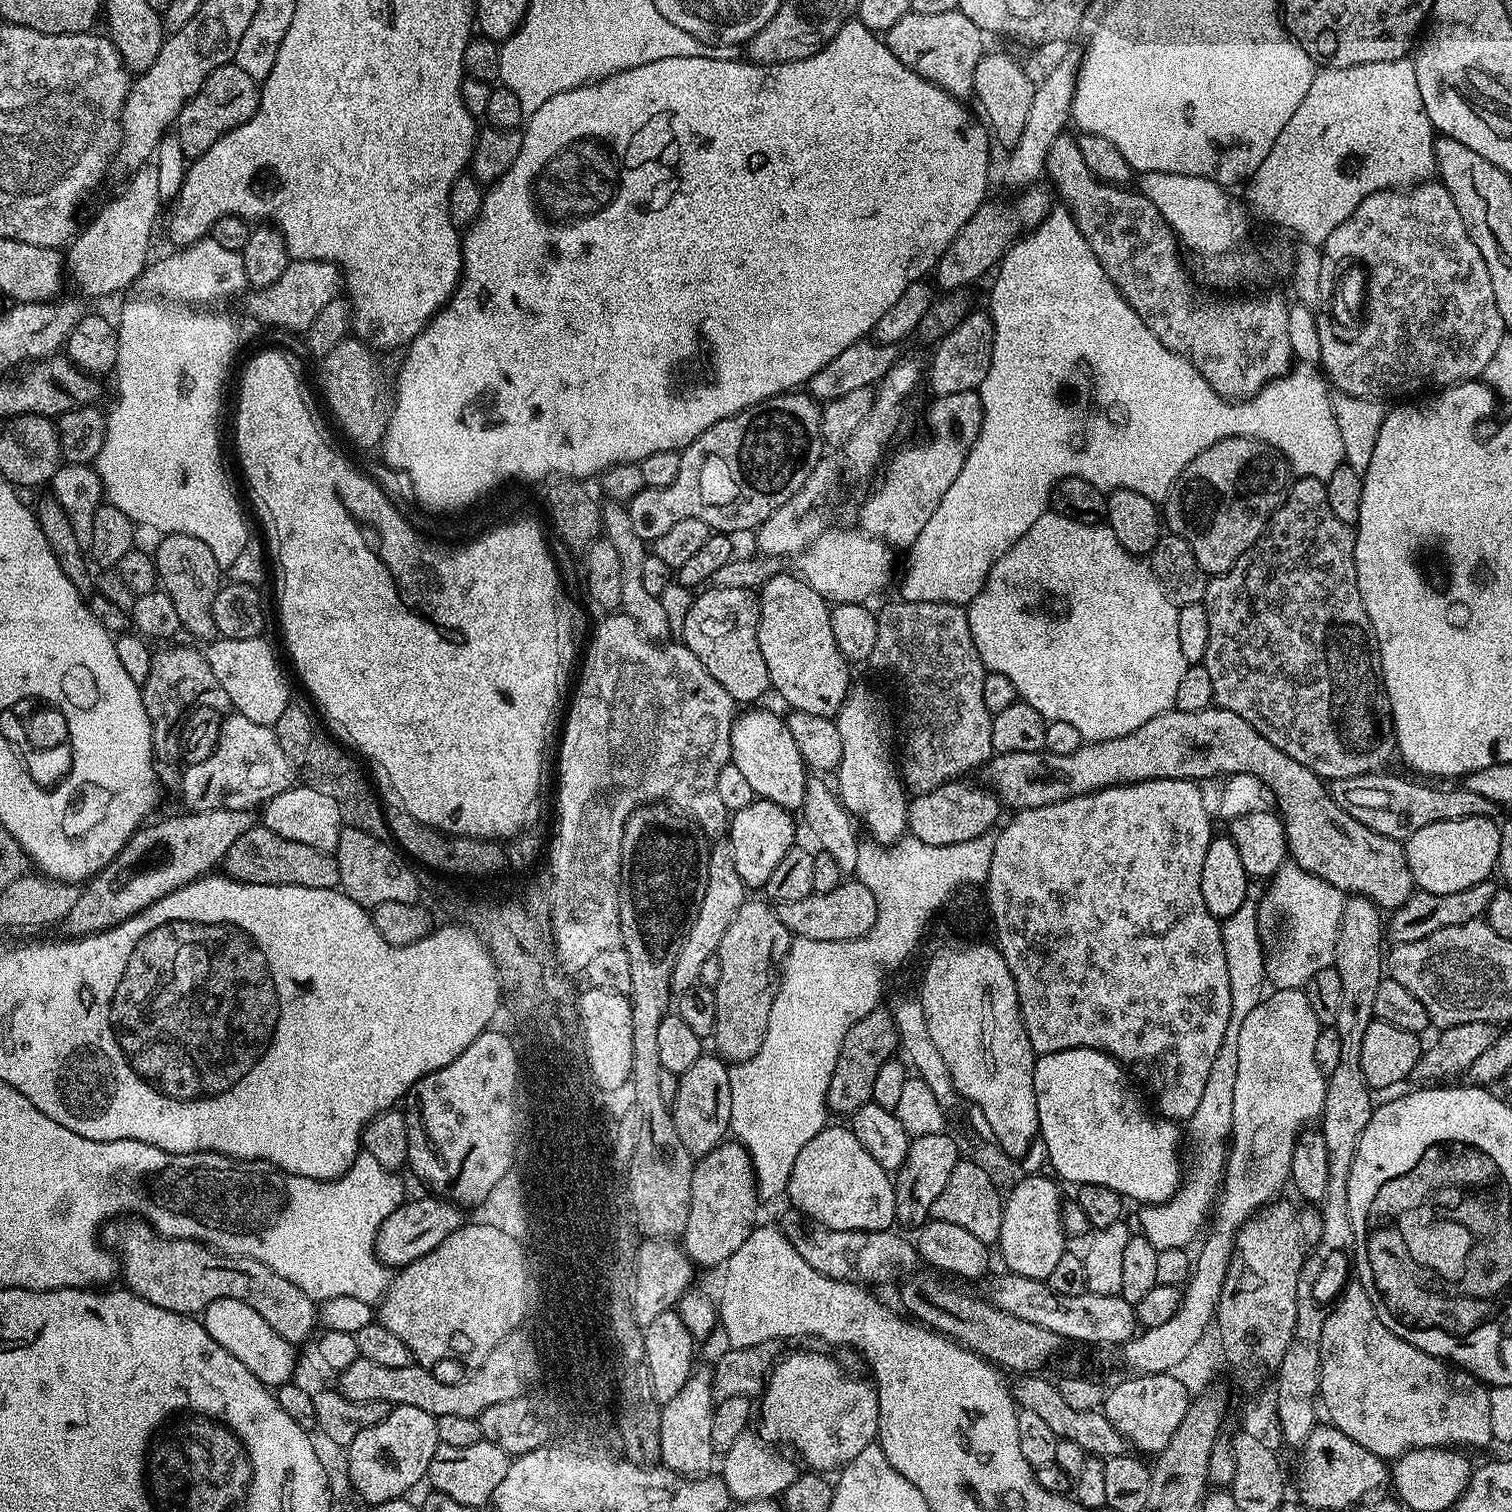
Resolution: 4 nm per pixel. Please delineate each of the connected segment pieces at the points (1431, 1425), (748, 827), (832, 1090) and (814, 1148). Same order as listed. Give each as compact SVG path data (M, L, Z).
M1359 1282L1351 1283L1343 1285L1338 1299L1328 1309L1326 1326L1322 1328L1320 1396L1323 1411L1325 1408L1332 1419L1329 1420L1331 1427L1342 1430L1346 1438L1354 1438L1358 1446L1381 1458L1399 1458L1416 1448L1463 1446L1468 1449L1491 1445L1489 1389L1463 1368L1457 1368L1439 1356L1426 1354L1418 1350L1418 1346L1398 1338L1398 1334L1390 1331L1382 1318L1378 1318L1370 1294L1366 1294Z
M759 798L753 800L750 806L731 813L726 840L732 850L738 878L742 878L745 889L763 889L774 866L778 866L778 861L797 843L796 824L792 821L792 816L789 809Z
M877 1010L866 1014L866 1018L854 1022L846 1038L842 1038L842 1050L838 1054L838 1062L834 1066L828 1087L827 1107L833 1113L851 1114L869 1103L872 1098L874 1077L878 1075L878 1070L882 1070L885 1062L893 1059L897 1052L896 1022L889 1013L887 1016L883 1010Z
M826 1126L806 1146L802 1146L802 1154L794 1162L794 1170L790 1174L790 1182L786 1193L792 1199L791 1207L803 1212L809 1221L822 1228L834 1230L858 1230L859 1232L882 1232L891 1229L897 1223L896 1190L893 1177L870 1158L870 1154L858 1142L851 1127L832 1128Z

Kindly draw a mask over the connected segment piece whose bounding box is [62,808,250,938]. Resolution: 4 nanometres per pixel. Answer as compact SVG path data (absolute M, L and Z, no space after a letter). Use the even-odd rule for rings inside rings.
M219 808L205 812L188 810L183 814L185 816L168 816L165 820L158 821L157 824L149 823L147 826L137 828L128 837L124 849L81 887L80 897L74 905L74 910L70 910L70 914L62 921L62 928L68 931L65 933L69 937L79 938L91 936L94 932L104 932L107 928L113 928L115 924L120 924L123 920L138 915L154 902L166 898L166 894L186 886L191 880L209 875L215 869L212 867L215 864L217 867L223 861L226 850L230 850L230 846L234 846L234 842L238 842L238 838L242 834L246 834L246 830L250 826L247 811L239 812Z

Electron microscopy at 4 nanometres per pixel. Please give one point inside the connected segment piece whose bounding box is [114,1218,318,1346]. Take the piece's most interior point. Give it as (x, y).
(183, 1276)

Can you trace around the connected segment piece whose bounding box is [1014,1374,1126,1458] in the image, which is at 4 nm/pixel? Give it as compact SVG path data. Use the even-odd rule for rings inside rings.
M1028 1374L1014 1384L1014 1395L1020 1408L1034 1410L1054 1430L1054 1434L1061 1440L1078 1442L1082 1450L1096 1458L1107 1458L1110 1456L1123 1456L1126 1452L1126 1441L1114 1426L1104 1416L1103 1411L1087 1412L1086 1410L1074 1410L1062 1398L1059 1387L1055 1383L1043 1380L1040 1374Z

